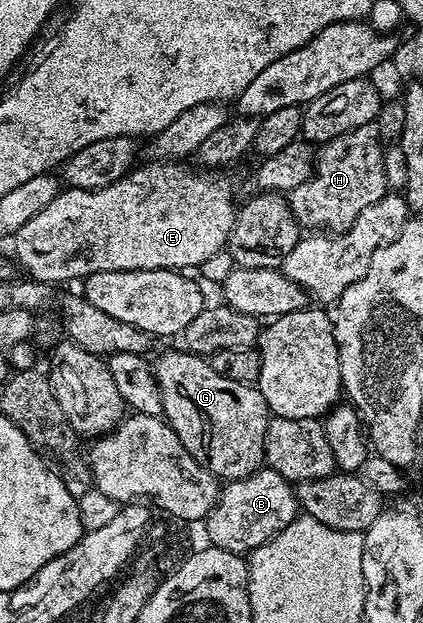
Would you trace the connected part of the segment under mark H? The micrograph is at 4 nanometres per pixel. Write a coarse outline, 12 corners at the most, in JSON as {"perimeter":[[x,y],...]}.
{"perimeter":[[370,132],[318,150],[296,222],[345,231],[389,190]]}

